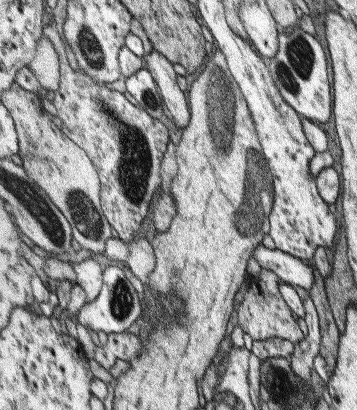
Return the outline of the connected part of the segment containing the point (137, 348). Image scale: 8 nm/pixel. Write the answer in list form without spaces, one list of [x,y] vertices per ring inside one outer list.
[[[129,332],[107,333],[104,346],[95,347],[93,363],[109,369],[116,359],[130,363],[130,360],[138,358],[142,352],[140,337],[133,336]]]

